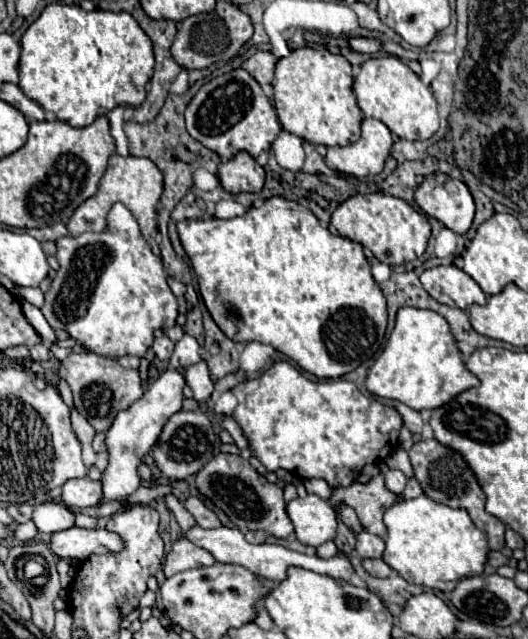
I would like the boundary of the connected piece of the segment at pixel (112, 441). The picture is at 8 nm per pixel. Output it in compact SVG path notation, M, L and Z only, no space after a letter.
M167 369L155 381L149 383L149 387L145 389L145 393L139 401L135 401L127 409L119 411L119 415L115 417L111 427L105 431L105 445L107 445L107 453L109 453L109 465L101 475L103 497L101 497L99 505L109 503L109 501L119 501L125 507L129 505L127 503L129 495L135 493L141 487L141 477L139 477L137 469L139 469L143 457L151 451L151 447L159 439L161 429L167 423L167 419L181 409L183 387L185 387L183 375L175 369Z

